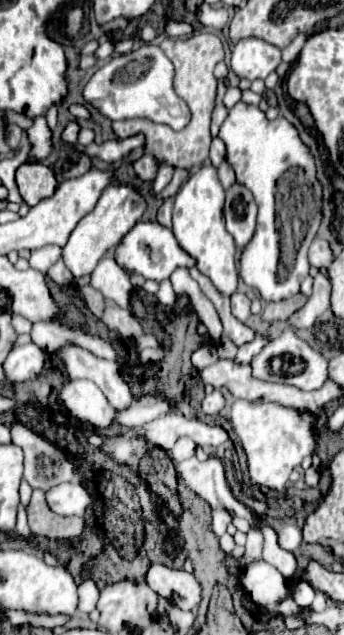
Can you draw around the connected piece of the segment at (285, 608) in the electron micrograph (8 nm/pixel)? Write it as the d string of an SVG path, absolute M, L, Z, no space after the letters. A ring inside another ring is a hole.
M258 560L256 564L248 566L240 578L244 592L252 602L266 608L278 608L280 618L292 616L296 612L306 612L306 608L300 608L288 590L286 578L268 562ZM276 602L280 604L276 606Z

